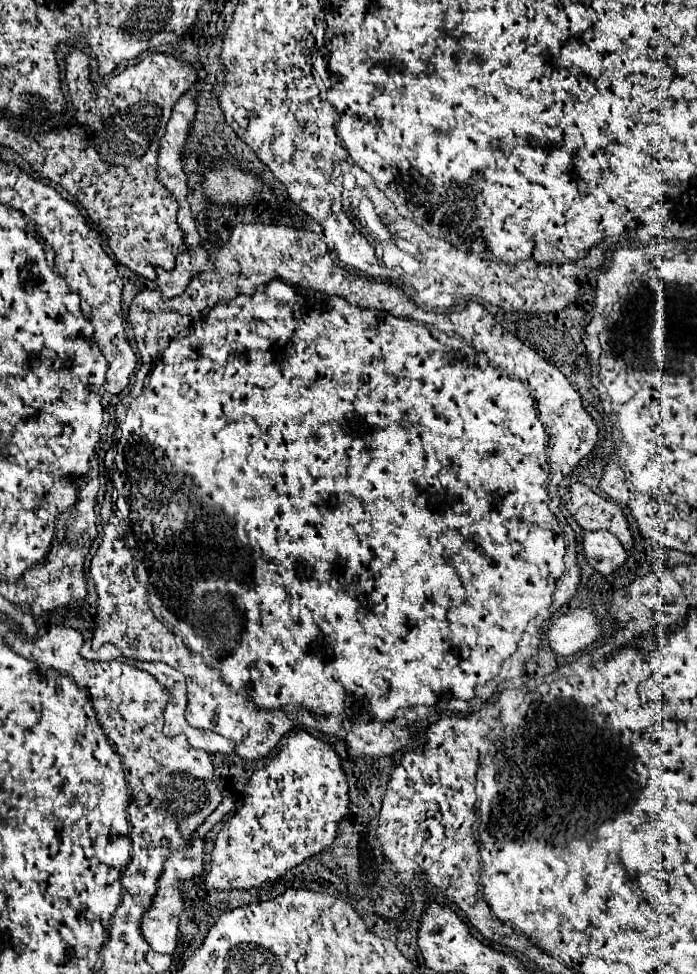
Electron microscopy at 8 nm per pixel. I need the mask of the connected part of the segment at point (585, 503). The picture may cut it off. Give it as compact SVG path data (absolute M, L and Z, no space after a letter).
M574 482L570 486L570 500L566 506L584 530L608 530L622 542L624 550L630 552L634 548L634 538L624 510L592 492L586 484Z

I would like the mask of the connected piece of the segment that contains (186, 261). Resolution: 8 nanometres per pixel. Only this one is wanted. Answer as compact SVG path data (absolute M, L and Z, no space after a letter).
M203 248L186 250L176 256L175 267L164 270L156 266L156 283L164 299L171 299L184 292L192 277L208 269L209 255Z

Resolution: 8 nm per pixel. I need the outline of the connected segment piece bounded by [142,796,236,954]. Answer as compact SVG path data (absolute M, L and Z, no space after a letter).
M226 796L226 800L222 802L222 806L216 808L206 818L206 822L200 826L200 830L196 830L196 838L192 838L192 846L188 850L184 850L184 854L172 854L172 858L168 858L168 862L164 864L164 874L160 876L158 892L154 896L154 904L152 904L152 908L142 918L142 934L144 934L146 942L152 946L154 952L174 954L176 944L178 944L178 920L180 920L178 916L184 912L184 904L186 904L184 882L192 882L194 878L198 878L202 874L202 870L204 870L204 840L206 840L206 834L218 822L222 822L228 814L232 814L234 810L236 810L234 798Z

